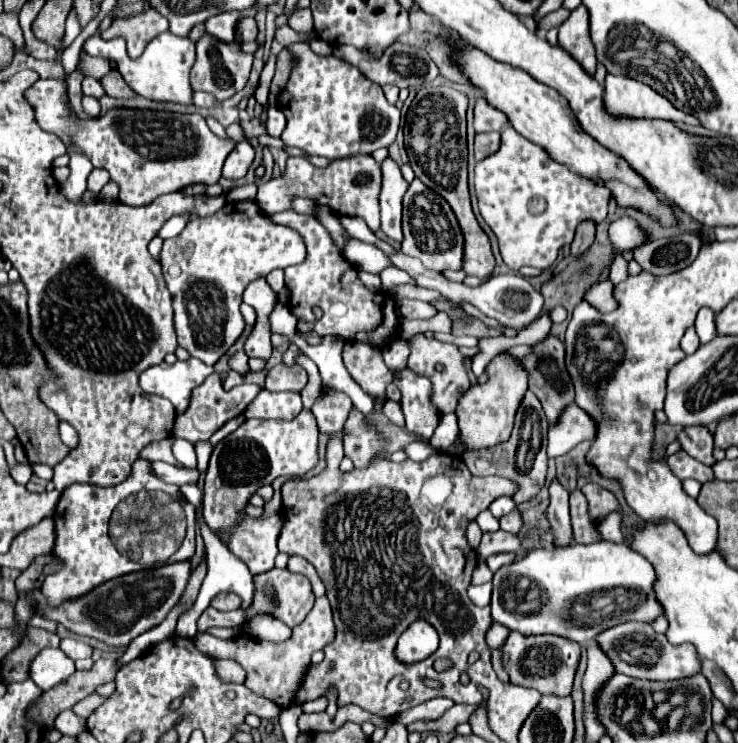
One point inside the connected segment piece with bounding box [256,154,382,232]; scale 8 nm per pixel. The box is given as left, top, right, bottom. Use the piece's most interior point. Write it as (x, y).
(350, 187)

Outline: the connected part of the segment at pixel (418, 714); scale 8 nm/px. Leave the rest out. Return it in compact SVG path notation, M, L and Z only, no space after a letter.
M432 698L428 702L422 702L422 704L406 710L406 712L402 712L400 716L396 716L396 722L402 722L408 726L416 720L436 720L453 705L454 702L448 698Z

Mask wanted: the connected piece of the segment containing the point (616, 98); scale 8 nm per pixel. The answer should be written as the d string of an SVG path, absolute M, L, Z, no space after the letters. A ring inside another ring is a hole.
M606 74L604 90L606 110L614 116L632 116L632 118L662 118L673 122L683 122L698 126L700 122L692 114L680 112L672 102L656 94L648 84L640 84L628 76Z

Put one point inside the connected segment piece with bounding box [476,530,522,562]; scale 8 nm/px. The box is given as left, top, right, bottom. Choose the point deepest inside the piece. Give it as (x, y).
(499, 541)

